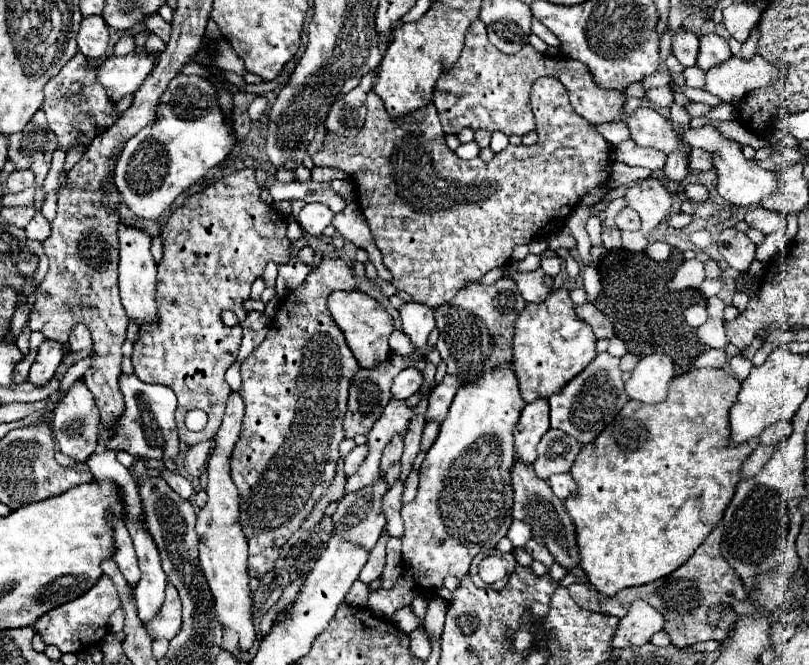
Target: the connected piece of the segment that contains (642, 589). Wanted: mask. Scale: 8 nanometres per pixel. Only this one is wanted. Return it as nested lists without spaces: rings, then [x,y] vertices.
[[[716,525],[714,531],[708,535],[708,539],[696,549],[696,553],[682,567],[678,567],[670,575],[656,579],[648,585],[626,587],[618,591],[614,597],[604,597],[600,591],[588,585],[572,585],[568,587],[568,591],[580,607],[594,611],[594,613],[602,613],[602,615],[612,615],[618,619],[626,615],[634,599],[638,597],[644,599],[646,603],[650,603],[654,609],[658,609],[664,615],[666,633],[670,635],[672,645],[680,649],[708,641],[708,639],[724,641],[728,637],[728,631],[734,627],[738,619],[732,605],[738,599],[746,599],[748,595],[738,575],[732,571],[732,567],[722,557],[720,541],[722,541],[722,525]]]

